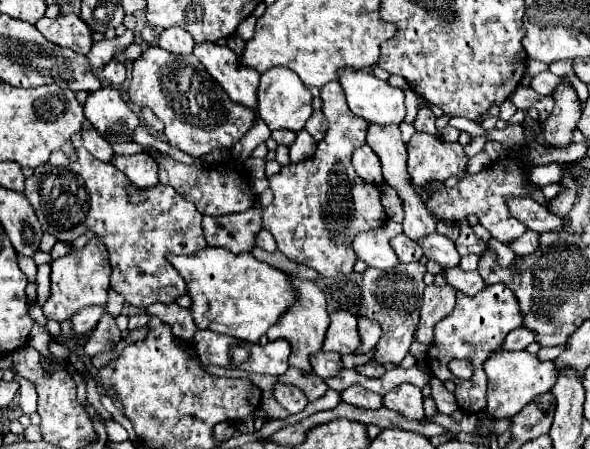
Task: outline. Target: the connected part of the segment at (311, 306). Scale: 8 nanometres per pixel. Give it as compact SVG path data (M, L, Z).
M290 277L290 285L294 289L296 301L294 305L268 329L268 339L286 339L292 347L290 353L290 365L298 367L302 371L310 371L308 365L308 357L314 351L320 351L326 329L330 325L330 317L326 313L326 297L322 293L322 289L316 285L316 281L304 281L300 277Z

